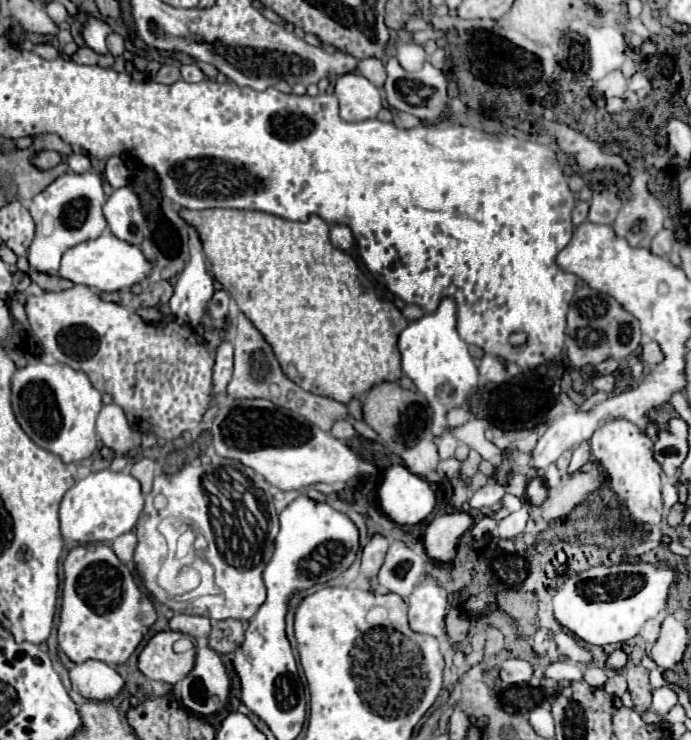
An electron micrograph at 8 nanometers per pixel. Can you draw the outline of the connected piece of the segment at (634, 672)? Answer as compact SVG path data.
M634 665L628 669L628 691L632 695L636 711L650 709L653 688L648 681L648 669L644 669L642 665Z

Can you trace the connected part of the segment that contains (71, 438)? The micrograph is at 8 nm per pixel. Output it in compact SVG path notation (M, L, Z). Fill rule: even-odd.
M36 363L18 369L12 377L12 407L26 435L64 463L82 461L96 451L94 425L102 409L102 395L82 371L74 371L62 363Z

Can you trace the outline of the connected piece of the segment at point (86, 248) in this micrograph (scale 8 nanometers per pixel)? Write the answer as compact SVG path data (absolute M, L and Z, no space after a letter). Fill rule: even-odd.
M104 231L100 237L84 241L74 249L68 249L62 255L62 265L58 269L58 275L76 285L86 285L98 291L120 291L132 287L134 283L144 281L150 275L150 269L152 263L142 255L140 247L120 241L110 231Z

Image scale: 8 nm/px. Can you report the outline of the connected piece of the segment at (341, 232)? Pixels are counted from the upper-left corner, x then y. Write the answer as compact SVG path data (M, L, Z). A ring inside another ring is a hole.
M330 225L330 241L340 251L348 251L354 243L354 236L348 227L342 225Z

